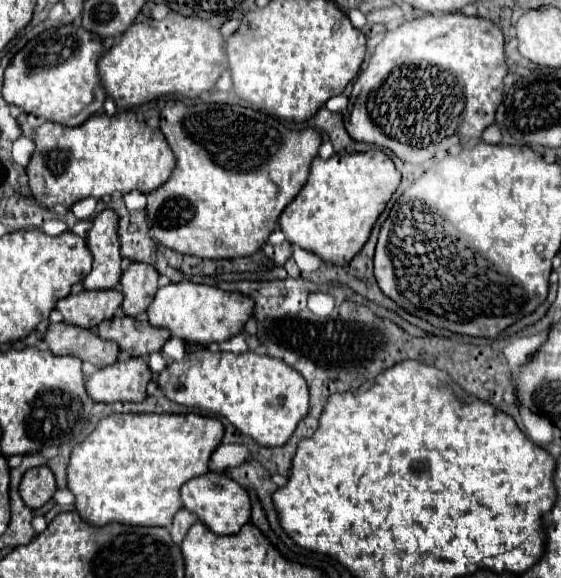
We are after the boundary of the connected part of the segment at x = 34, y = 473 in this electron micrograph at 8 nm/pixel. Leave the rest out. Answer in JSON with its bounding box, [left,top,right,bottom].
[19,465,57,509]

